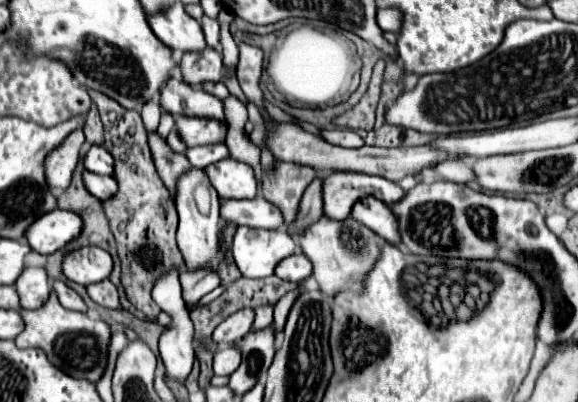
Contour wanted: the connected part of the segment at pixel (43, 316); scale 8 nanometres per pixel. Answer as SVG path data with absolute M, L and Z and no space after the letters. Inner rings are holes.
M54 291L46 301L46 305L42 305L42 309L34 309L34 311L20 309L20 313L26 323L26 329L16 337L16 345L20 349L28 349L28 347L42 349L50 357L50 361L70 377L86 379L94 385L102 379L108 367L108 347L112 337L112 329L106 321L92 319L80 311L64 309Z

